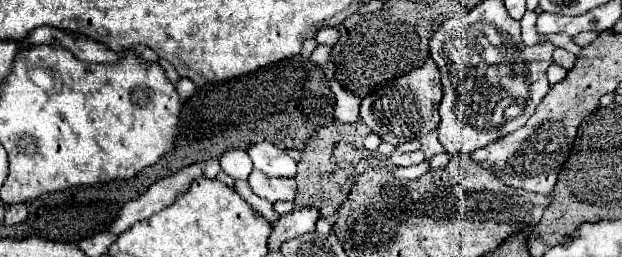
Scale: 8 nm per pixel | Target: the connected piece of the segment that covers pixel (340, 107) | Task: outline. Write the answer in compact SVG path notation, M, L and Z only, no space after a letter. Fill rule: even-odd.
M333 77L329 79L329 87L335 93L335 117L344 124L357 123L360 120L361 97L345 91L345 87Z

